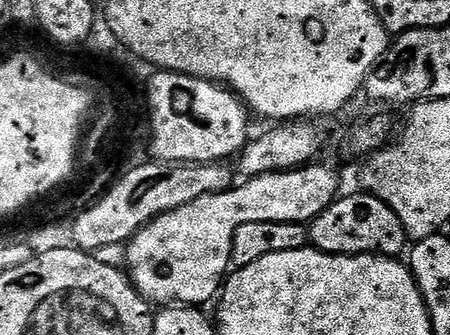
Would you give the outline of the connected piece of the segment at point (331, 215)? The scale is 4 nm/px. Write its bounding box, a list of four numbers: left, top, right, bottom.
[308,190,410,258]

